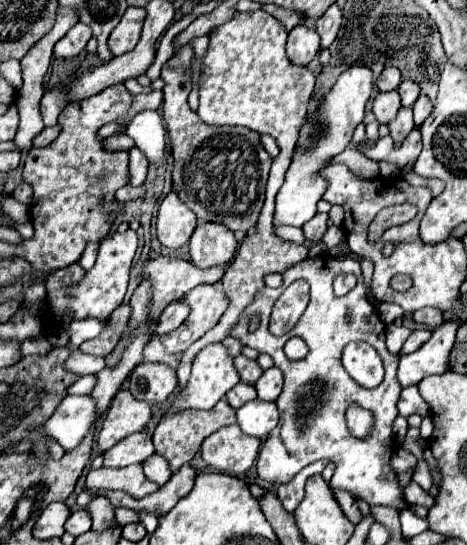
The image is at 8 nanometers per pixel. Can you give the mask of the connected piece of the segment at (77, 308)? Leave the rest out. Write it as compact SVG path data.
M128 229L126 233L112 233L112 237L103 239L99 243L96 265L84 275L84 279L70 289L58 289L48 295L50 315L70 311L76 321L84 317L96 317L106 323L110 313L124 299L126 287L128 287L128 275L130 275L130 267L132 267L132 259L134 259L137 247L138 236L132 229Z

